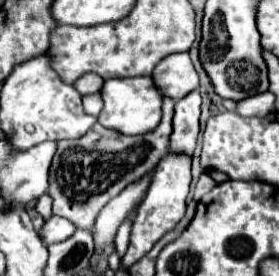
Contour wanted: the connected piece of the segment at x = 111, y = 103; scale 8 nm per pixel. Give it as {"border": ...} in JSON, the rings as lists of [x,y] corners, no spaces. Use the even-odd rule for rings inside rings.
{"border":[[[128,77],[128,79],[106,79],[102,85],[104,109],[98,115],[98,123],[116,129],[124,135],[140,135],[152,131],[160,123],[162,93],[154,87],[152,77]]]}

